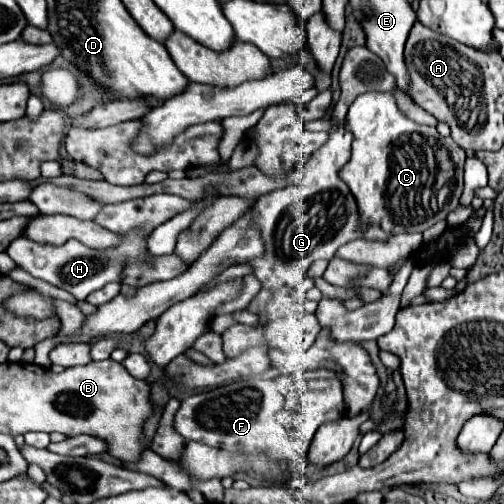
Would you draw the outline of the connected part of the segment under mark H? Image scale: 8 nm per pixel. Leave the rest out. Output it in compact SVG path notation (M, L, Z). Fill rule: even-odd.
M130 231L130 235L122 235L122 243L114 249L108 251L96 251L90 249L82 243L78 243L76 239L66 241L64 245L48 245L48 243L34 243L32 239L20 237L16 239L10 247L8 247L8 255L14 259L14 263L28 271L32 277L44 279L50 285L56 285L68 293L72 293L78 301L86 299L88 293L96 291L98 287L104 287L110 281L120 281L122 277L122 267L124 261L128 257L136 257L144 247L146 247L146 235L142 235L142 231Z

